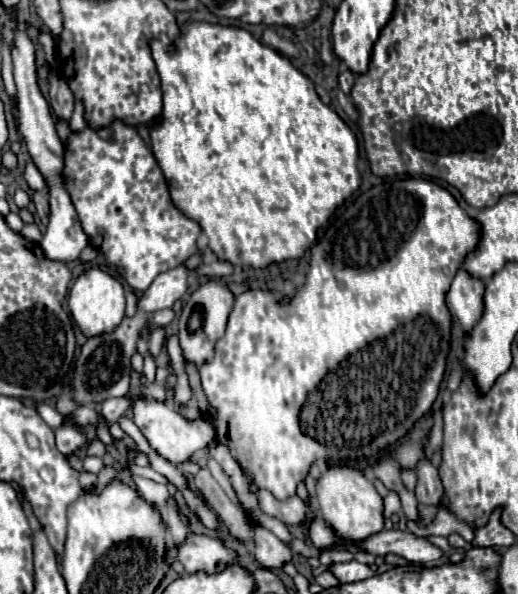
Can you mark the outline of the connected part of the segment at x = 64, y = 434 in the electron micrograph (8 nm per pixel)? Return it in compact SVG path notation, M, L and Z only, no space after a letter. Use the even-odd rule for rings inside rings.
M60 426L56 428L56 446L62 454L70 456L82 448L86 448L88 440L82 428L74 428L74 426Z

